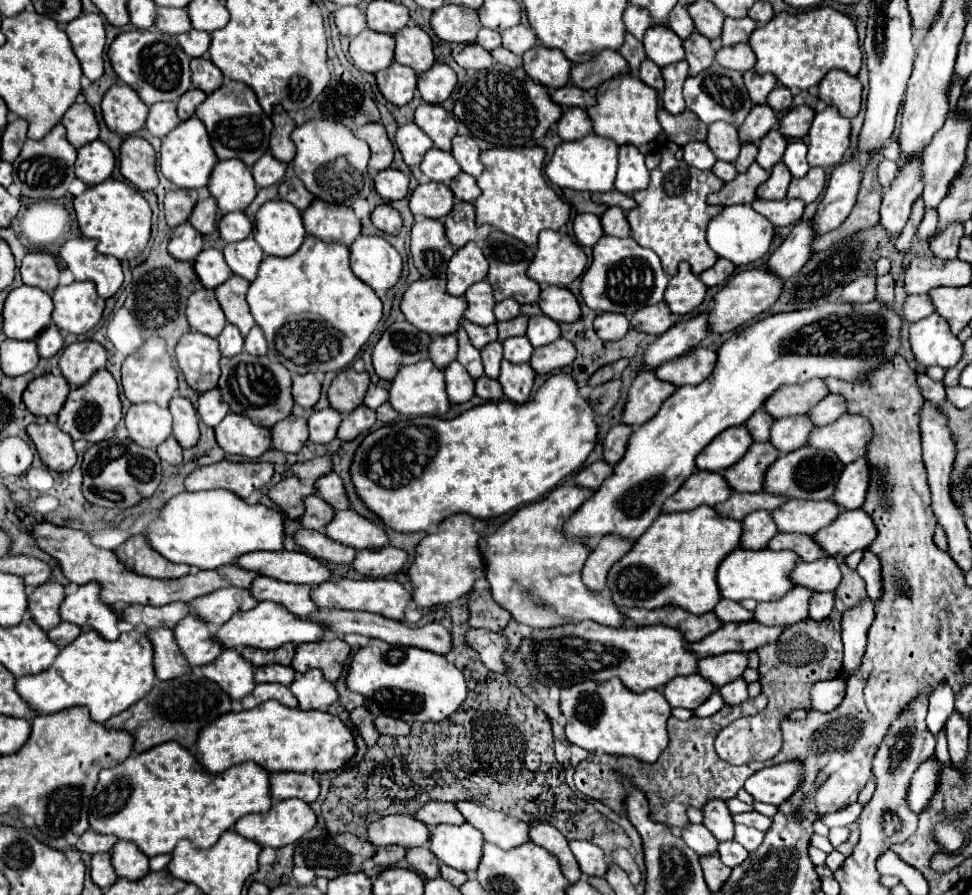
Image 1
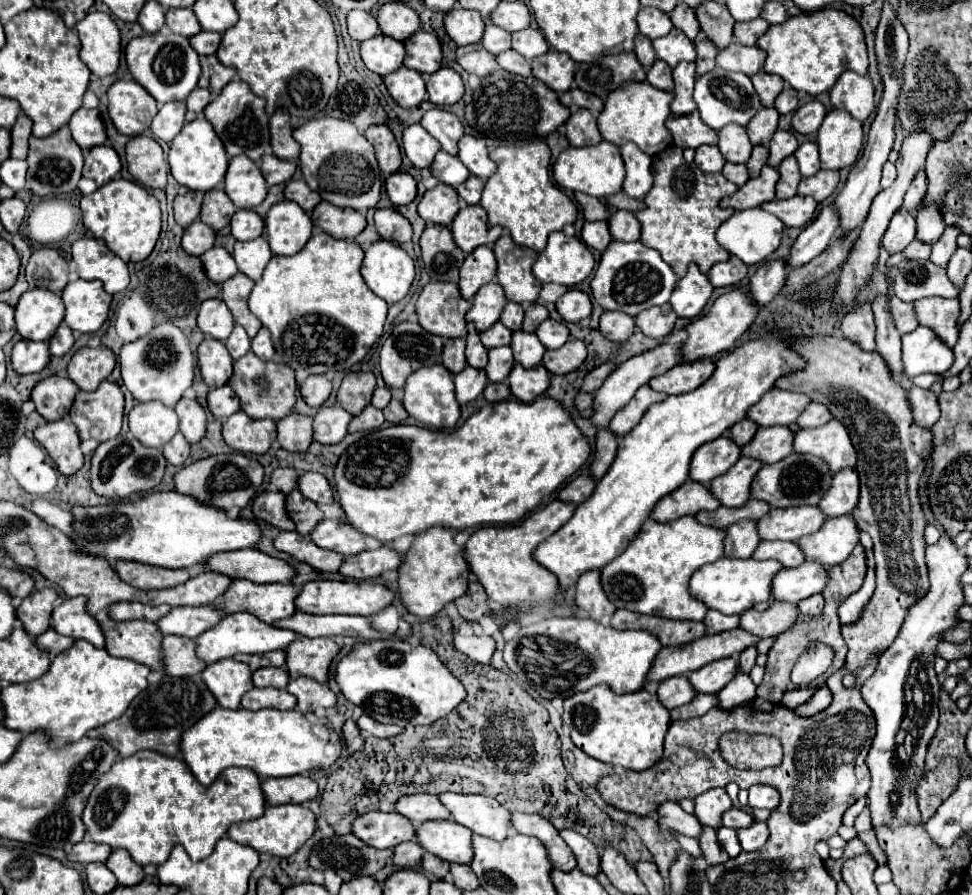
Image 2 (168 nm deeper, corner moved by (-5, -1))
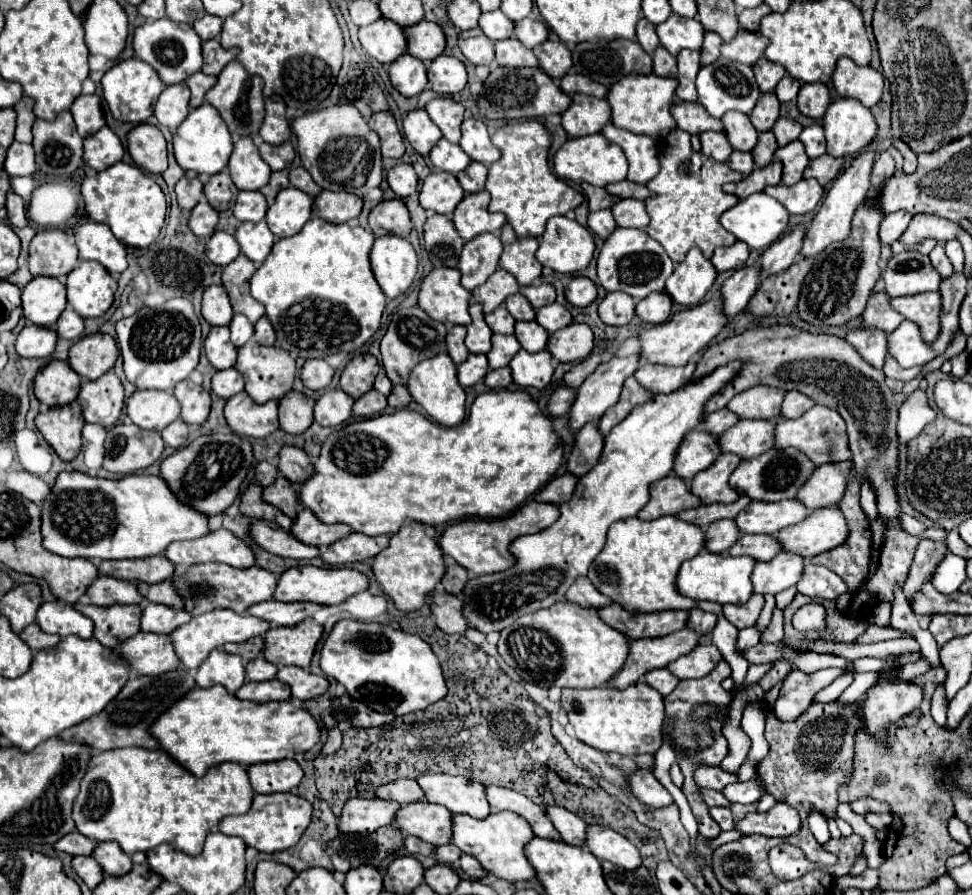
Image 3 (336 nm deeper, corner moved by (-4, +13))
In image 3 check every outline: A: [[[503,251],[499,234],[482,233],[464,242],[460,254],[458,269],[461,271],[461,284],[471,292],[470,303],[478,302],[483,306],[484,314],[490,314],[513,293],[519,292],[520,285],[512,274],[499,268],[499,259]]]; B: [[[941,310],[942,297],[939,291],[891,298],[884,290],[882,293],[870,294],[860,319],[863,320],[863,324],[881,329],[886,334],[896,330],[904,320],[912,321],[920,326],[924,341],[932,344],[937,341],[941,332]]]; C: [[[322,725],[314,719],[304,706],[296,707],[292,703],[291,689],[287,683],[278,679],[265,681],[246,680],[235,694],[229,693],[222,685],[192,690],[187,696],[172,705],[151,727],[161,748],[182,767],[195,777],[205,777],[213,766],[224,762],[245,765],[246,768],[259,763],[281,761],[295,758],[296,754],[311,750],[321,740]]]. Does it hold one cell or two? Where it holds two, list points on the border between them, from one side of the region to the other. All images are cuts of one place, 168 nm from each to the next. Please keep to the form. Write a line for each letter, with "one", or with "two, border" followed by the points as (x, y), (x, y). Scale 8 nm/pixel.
A: two, border (499, 268), (496, 268), (482, 284), (479, 284), (471, 292)
B: two, border (891, 298), (891, 306), (905, 319)
C: two, border (235, 693), (239, 698), (254, 701), (291, 698)

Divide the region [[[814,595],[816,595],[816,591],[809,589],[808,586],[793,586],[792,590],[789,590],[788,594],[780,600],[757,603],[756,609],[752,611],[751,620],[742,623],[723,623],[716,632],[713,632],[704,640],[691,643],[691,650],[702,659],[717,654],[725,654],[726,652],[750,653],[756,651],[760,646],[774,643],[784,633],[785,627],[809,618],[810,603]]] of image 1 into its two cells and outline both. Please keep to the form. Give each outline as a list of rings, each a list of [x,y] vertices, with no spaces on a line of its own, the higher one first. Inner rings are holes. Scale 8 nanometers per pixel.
[[[793,586],[780,600],[757,603],[756,609],[752,611],[752,618],[765,626],[792,626],[809,618],[810,603],[814,595],[816,591],[808,586]]]
[[[753,618],[742,623],[727,622],[704,640],[691,643],[691,650],[701,659],[726,652],[750,653],[760,646],[776,642],[784,630],[783,626],[765,626]]]

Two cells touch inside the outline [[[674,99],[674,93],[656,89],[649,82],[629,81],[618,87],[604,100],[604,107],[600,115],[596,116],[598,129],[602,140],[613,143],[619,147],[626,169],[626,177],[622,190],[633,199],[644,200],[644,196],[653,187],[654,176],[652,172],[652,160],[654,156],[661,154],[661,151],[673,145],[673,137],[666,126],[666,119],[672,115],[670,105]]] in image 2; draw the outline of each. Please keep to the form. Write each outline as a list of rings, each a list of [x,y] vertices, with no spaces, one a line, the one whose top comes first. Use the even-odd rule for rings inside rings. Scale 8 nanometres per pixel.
[[[629,81],[618,87],[604,100],[600,115],[596,116],[602,140],[614,145],[635,143],[641,151],[652,157],[673,145],[673,137],[666,126],[666,119],[672,115],[670,105],[674,93],[656,89],[649,82]]]
[[[635,143],[618,145],[626,169],[622,190],[633,199],[644,200],[653,187],[653,157],[646,155]]]

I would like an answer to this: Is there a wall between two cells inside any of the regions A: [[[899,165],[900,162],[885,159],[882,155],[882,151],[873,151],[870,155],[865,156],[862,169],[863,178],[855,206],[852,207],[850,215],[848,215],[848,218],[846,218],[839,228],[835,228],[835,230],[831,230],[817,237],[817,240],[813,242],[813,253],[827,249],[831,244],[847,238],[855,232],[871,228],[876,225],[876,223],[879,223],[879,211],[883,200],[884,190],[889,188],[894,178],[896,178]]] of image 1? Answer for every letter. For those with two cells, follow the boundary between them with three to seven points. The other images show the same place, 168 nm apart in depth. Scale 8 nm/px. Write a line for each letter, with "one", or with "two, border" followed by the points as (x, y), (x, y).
A: two, border (885, 159), (876, 168), (876, 177), (884, 189)

